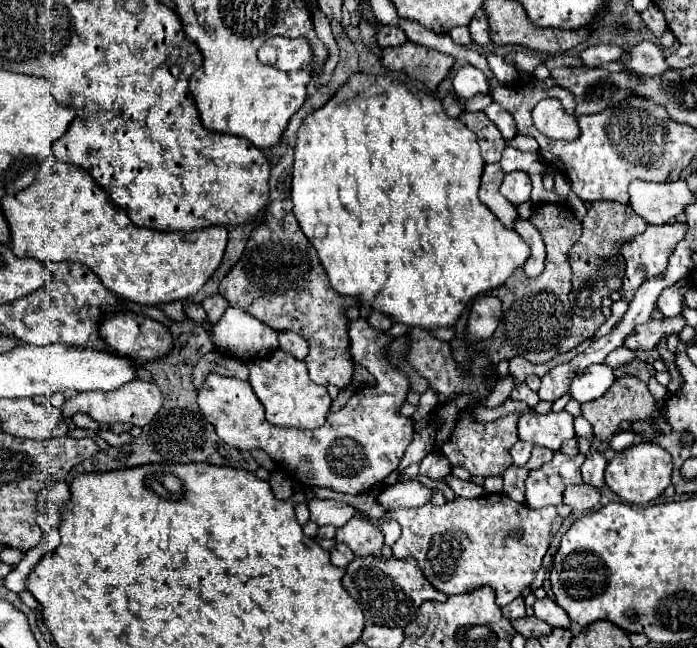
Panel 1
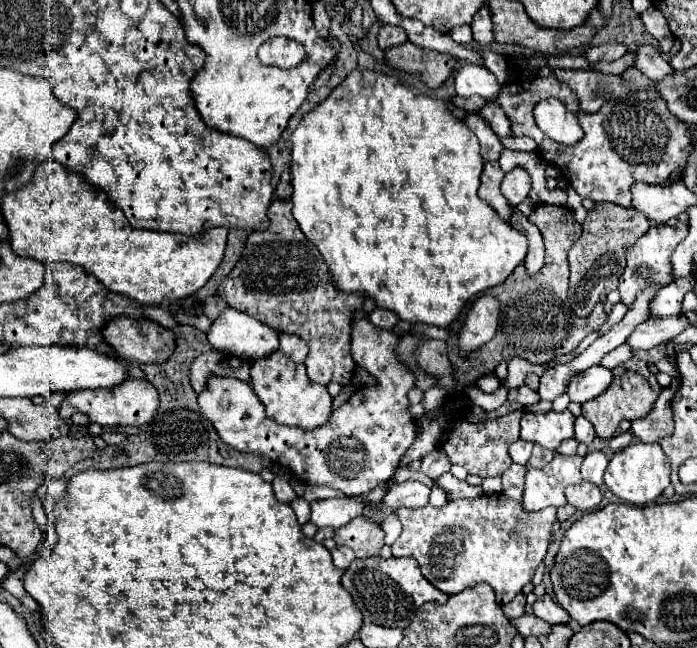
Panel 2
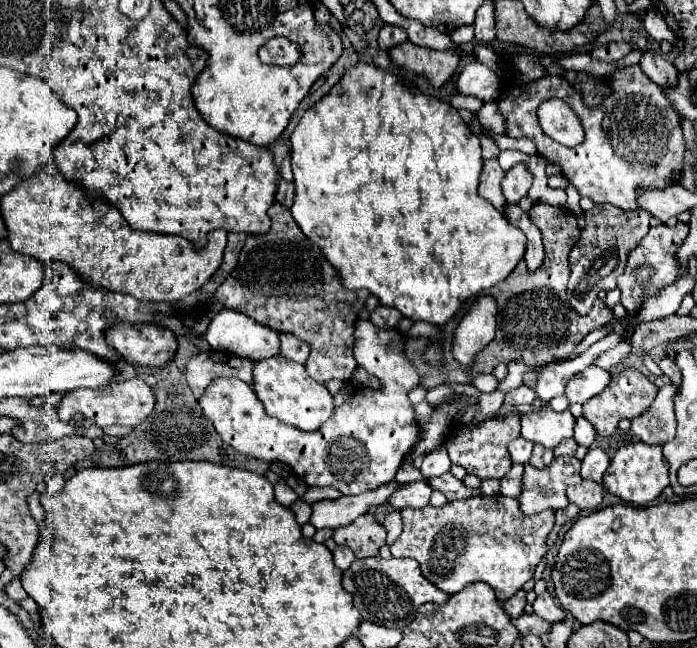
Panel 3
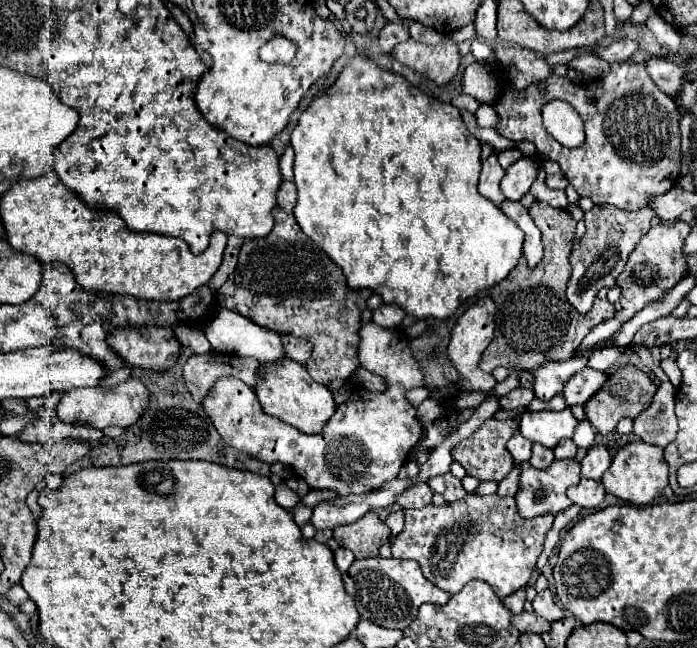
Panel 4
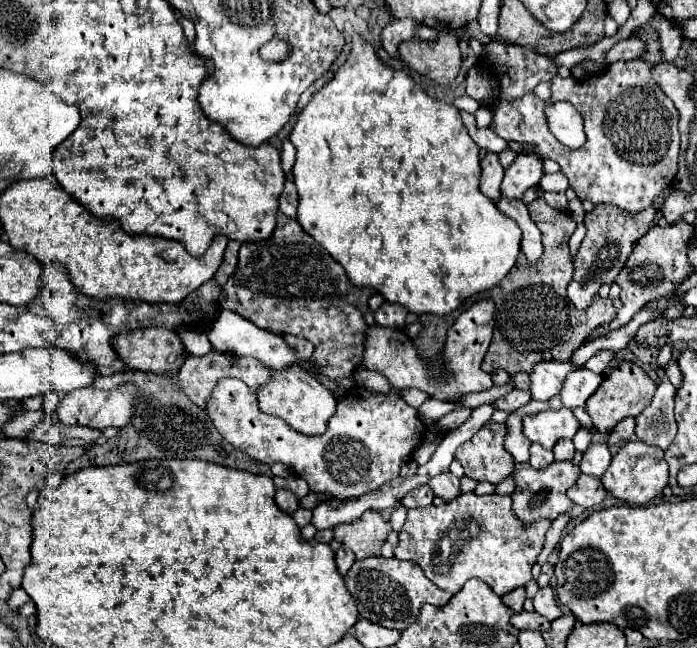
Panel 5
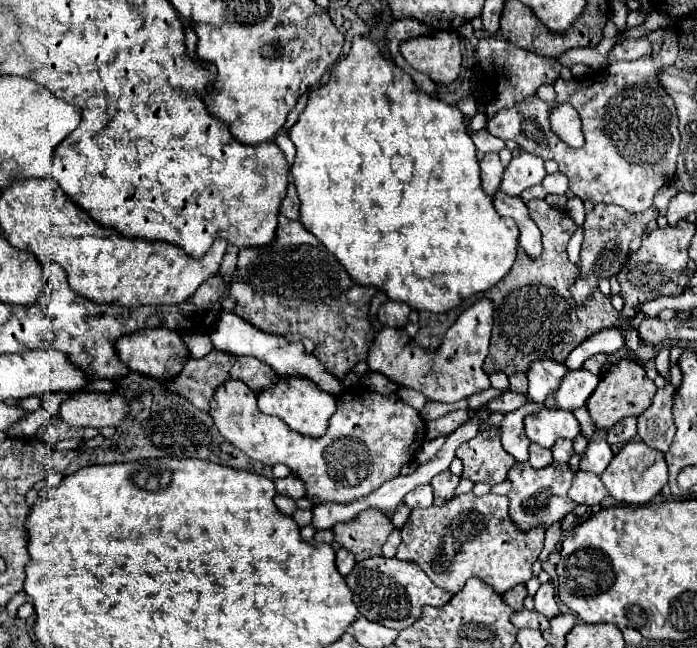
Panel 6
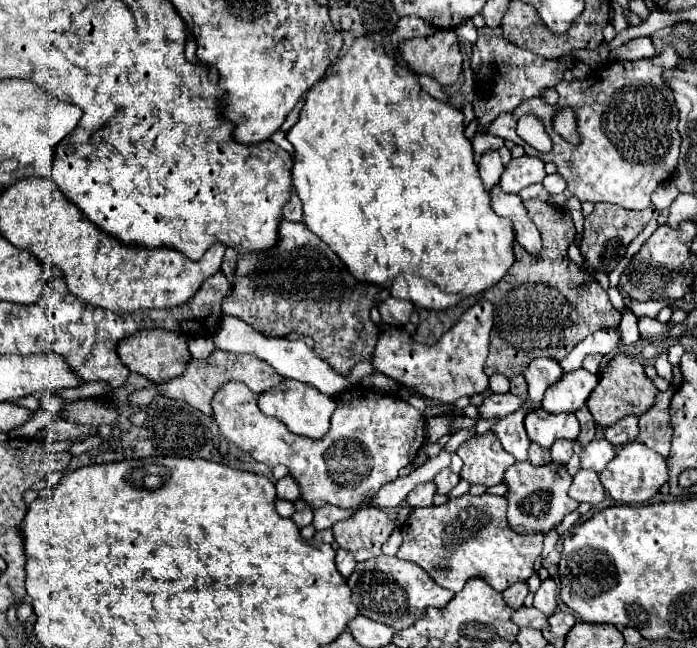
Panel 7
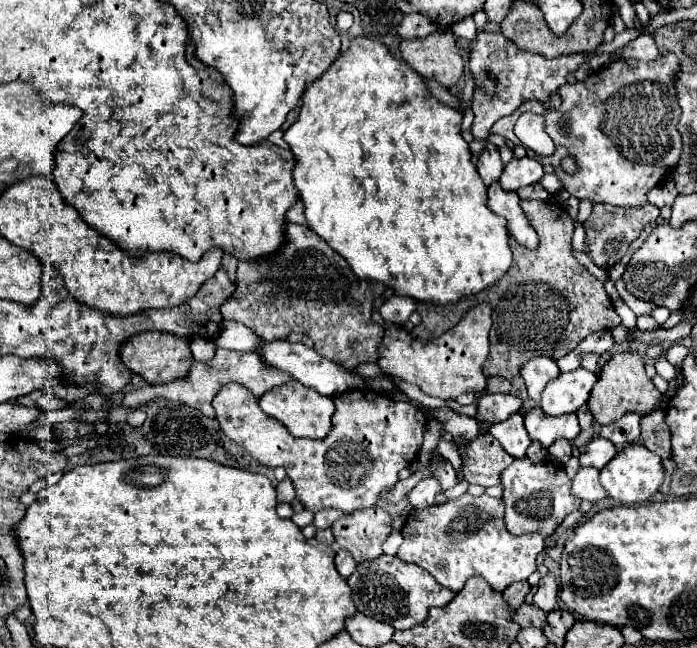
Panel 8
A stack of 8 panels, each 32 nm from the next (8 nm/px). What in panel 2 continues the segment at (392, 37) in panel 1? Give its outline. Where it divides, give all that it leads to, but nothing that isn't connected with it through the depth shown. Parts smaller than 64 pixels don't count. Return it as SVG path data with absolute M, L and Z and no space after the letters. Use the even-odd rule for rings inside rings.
M382 26L380 28L380 34L378 34L378 44L382 50L386 48L392 48L392 46L398 46L398 44L404 44L408 38L406 38L406 32L400 28L400 26Z

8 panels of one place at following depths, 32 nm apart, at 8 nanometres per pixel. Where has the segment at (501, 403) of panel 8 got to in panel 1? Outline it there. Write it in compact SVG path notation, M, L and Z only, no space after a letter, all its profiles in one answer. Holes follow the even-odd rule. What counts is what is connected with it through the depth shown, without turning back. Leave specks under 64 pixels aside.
M520 384L520 386L516 386L516 388L510 392L510 400L524 402L524 404L528 404L530 408L532 408L532 406L536 406L536 404L540 402L538 394L536 394L536 392L532 392L532 390L530 390L526 384Z

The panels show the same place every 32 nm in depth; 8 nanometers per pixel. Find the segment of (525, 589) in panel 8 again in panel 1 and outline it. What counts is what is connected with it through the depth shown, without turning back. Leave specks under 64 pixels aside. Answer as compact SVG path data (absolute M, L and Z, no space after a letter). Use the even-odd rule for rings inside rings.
M518 596L512 604L504 606L502 612L504 612L504 616L506 616L508 620L516 620L516 618L524 616L524 614L526 614L526 610L524 610L524 596Z

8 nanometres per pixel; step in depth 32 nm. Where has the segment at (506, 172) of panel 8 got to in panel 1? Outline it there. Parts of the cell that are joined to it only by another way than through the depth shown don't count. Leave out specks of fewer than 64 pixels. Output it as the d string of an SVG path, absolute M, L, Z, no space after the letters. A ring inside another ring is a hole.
M514 170L514 172L506 174L506 176L504 176L504 182L502 182L502 186L500 186L502 196L504 196L508 202L512 202L514 206L530 200L530 190L532 190L532 186L530 186L530 176L528 176L526 172L520 172L520 170Z

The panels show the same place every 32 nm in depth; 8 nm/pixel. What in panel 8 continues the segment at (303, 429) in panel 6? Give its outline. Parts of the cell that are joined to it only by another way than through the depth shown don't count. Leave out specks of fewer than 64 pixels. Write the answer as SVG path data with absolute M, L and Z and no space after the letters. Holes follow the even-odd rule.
M292 380L288 384L272 388L258 402L260 402L260 408L268 416L280 420L288 428L288 432L292 436L296 436L296 438L322 440L332 430L332 414L334 414L334 402L332 402L332 398L318 394L316 390L300 384L298 380Z

